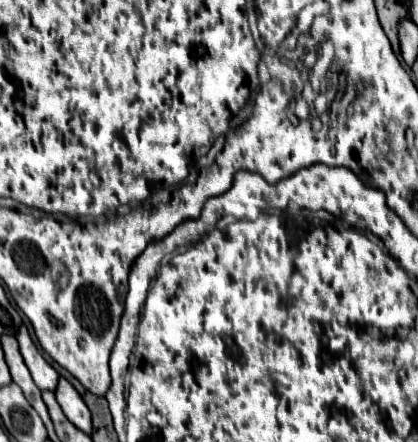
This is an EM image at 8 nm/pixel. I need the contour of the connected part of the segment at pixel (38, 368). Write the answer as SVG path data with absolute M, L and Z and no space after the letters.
M22 325L18 327L16 331L16 339L18 339L18 345L20 345L20 353L22 353L22 359L36 383L36 387L40 387L42 391L54 391L56 389L56 381L58 381L58 373L56 369L40 355L40 351L36 349L34 341L30 339L30 333L28 329Z

